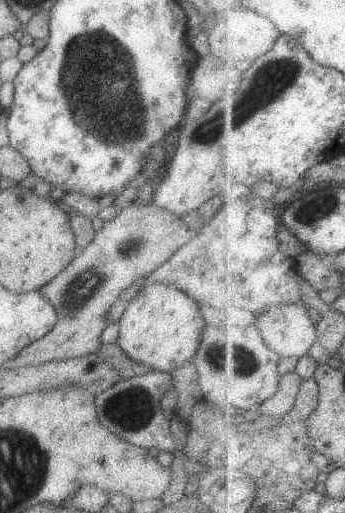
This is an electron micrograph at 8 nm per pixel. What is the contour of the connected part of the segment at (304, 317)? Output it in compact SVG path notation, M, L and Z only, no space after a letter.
M283 304L277 308L267 310L265 314L257 314L252 319L255 321L267 346L278 352L281 357L291 356L291 358L300 359L307 354L317 338L317 325L309 317L308 308L303 304Z

